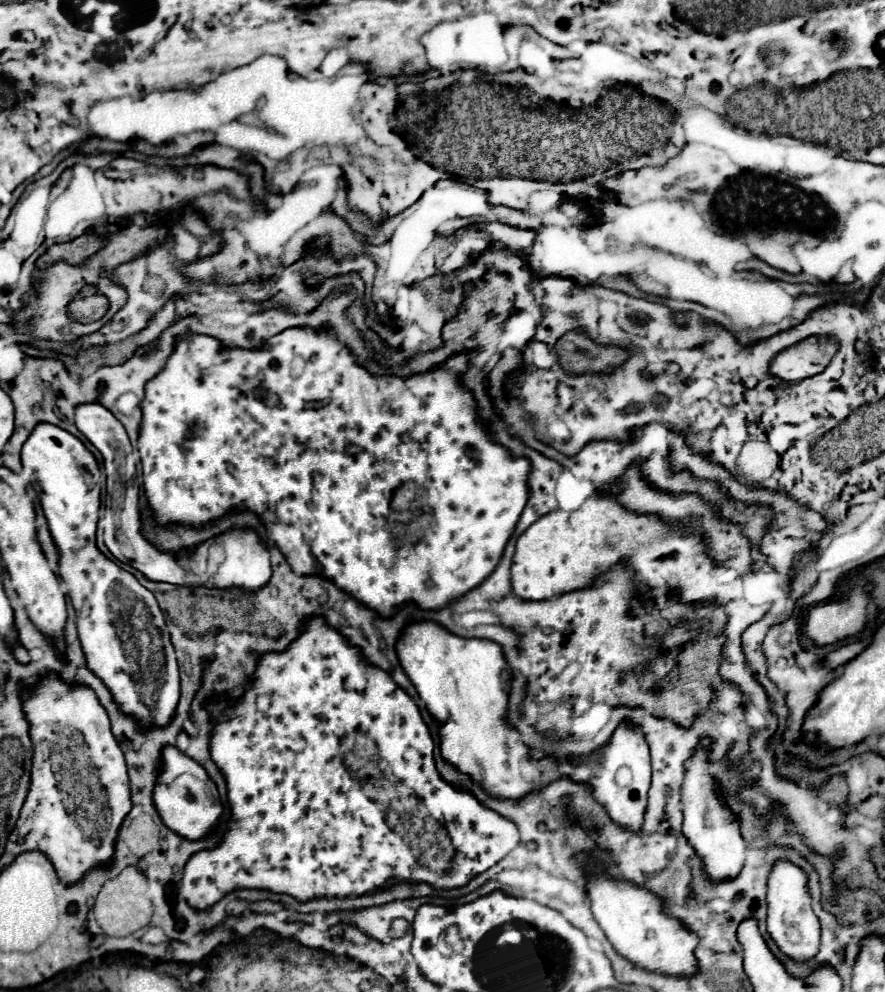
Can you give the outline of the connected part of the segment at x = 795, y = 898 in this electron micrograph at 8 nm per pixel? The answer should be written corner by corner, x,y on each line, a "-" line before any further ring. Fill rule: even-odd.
776,861
768,879
768,933
784,955
804,963
816,957
820,945
820,921
812,913
812,899
806,889
806,873
790,861

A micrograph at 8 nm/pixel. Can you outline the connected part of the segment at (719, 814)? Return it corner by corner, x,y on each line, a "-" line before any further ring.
704,739
698,751
686,763
686,777
684,777
684,837
688,839
690,847
702,861
704,873
710,883
724,883
732,881
740,875
746,859
746,841
740,835
740,825
736,815
728,809
722,799
716,799
716,781
708,773
708,751
706,747
712,739

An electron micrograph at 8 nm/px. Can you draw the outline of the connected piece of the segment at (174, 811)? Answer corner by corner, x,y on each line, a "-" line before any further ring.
164,747
162,751
162,775
154,791
154,803
162,821
182,837
202,839
214,829
224,813
224,805
218,795
216,783
208,777
202,765
178,751
176,747

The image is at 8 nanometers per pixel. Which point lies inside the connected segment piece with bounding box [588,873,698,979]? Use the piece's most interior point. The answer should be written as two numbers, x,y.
633,919

